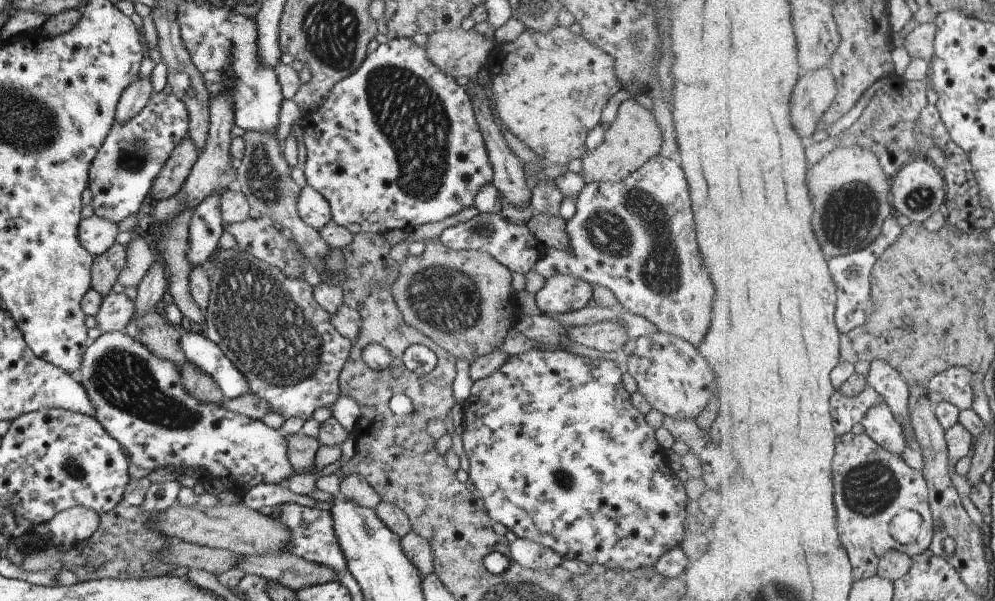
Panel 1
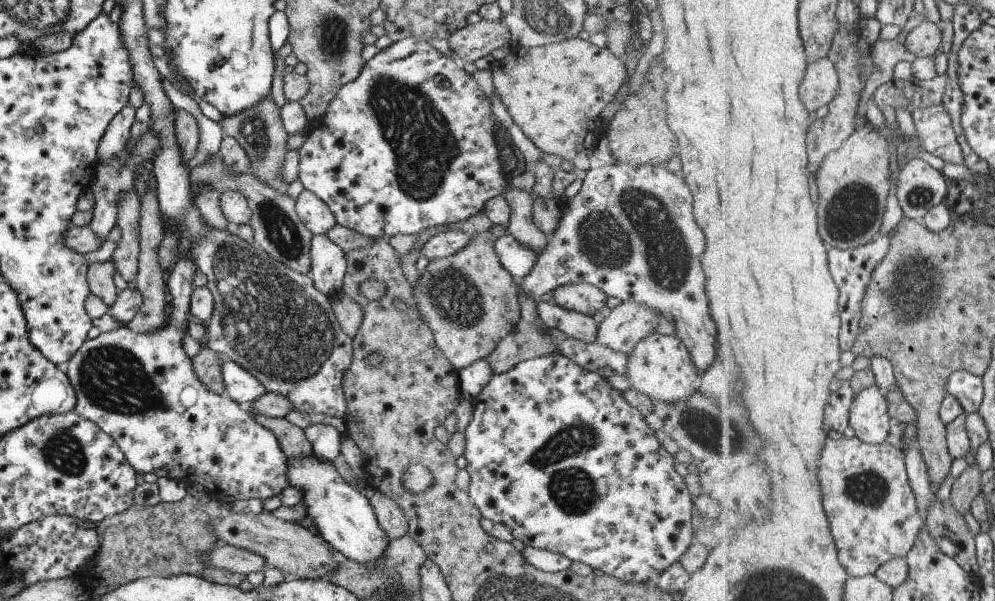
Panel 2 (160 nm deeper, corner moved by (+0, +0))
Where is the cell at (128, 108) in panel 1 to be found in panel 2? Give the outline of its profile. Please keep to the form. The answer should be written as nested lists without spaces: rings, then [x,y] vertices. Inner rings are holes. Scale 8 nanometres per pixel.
[[[125,104],[117,112],[117,115],[113,116],[105,133],[101,136],[101,140],[99,140],[96,163],[107,162],[107,160],[115,158],[123,148],[126,148],[135,112],[135,107]]]

